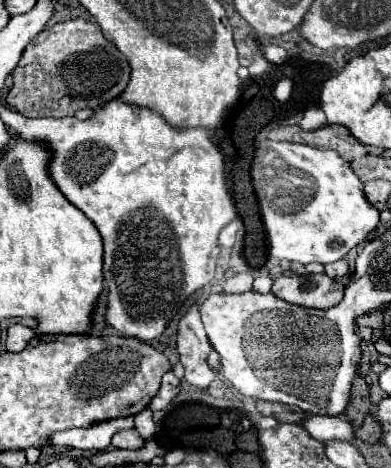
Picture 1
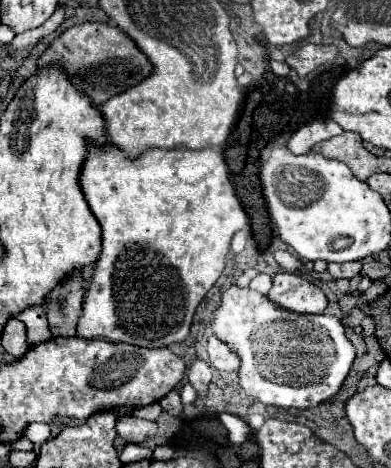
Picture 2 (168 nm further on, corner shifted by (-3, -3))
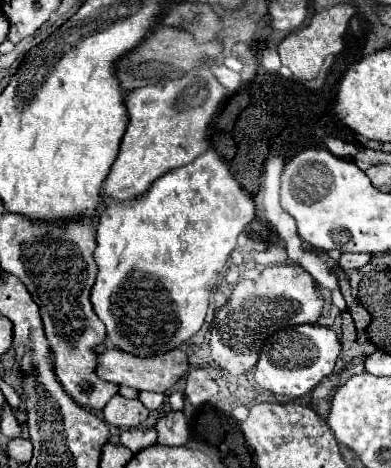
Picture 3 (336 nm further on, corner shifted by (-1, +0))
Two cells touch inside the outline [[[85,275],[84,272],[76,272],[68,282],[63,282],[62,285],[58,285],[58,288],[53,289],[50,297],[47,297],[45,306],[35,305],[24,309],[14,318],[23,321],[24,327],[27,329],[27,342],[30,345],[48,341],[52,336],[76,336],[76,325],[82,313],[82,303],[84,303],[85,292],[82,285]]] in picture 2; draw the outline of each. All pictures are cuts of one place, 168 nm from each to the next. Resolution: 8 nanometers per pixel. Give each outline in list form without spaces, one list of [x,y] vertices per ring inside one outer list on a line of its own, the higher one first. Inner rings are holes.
[[[76,272],[68,282],[58,285],[47,297],[44,308],[54,337],[76,336],[76,325],[82,313],[85,292],[82,289],[86,273]]]
[[[35,305],[31,308],[24,309],[14,319],[23,321],[24,327],[27,329],[27,342],[30,345],[51,339],[52,334],[44,306]]]

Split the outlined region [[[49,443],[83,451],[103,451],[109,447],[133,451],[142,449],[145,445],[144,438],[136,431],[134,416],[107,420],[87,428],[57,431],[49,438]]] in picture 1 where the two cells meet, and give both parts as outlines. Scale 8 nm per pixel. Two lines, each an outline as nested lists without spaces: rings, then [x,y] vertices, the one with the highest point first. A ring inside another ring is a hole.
[[[134,416],[120,417],[96,423],[87,428],[77,427],[57,431],[49,438],[49,443],[58,447],[67,446],[67,448],[78,448],[83,451],[103,451],[111,447],[111,438],[115,432],[134,427]]]
[[[136,427],[118,430],[111,438],[111,447],[125,450],[139,450],[145,445],[144,438],[136,431]]]

